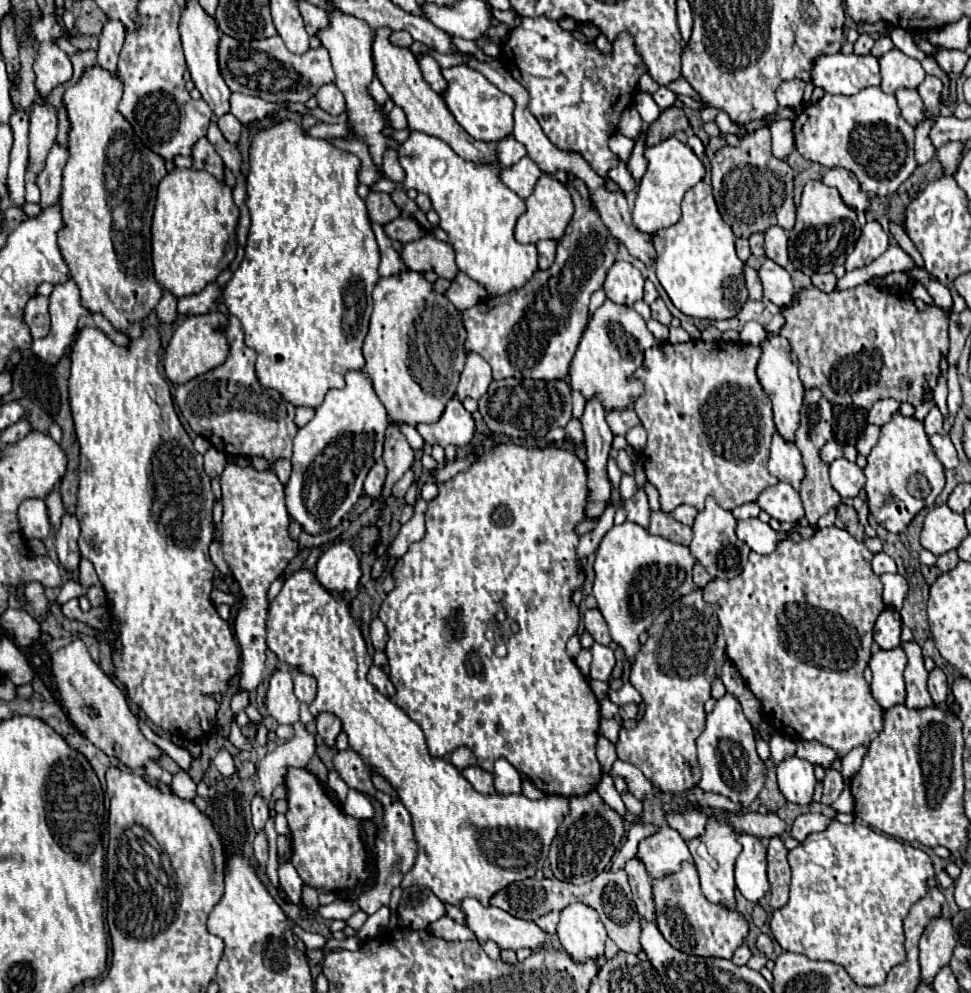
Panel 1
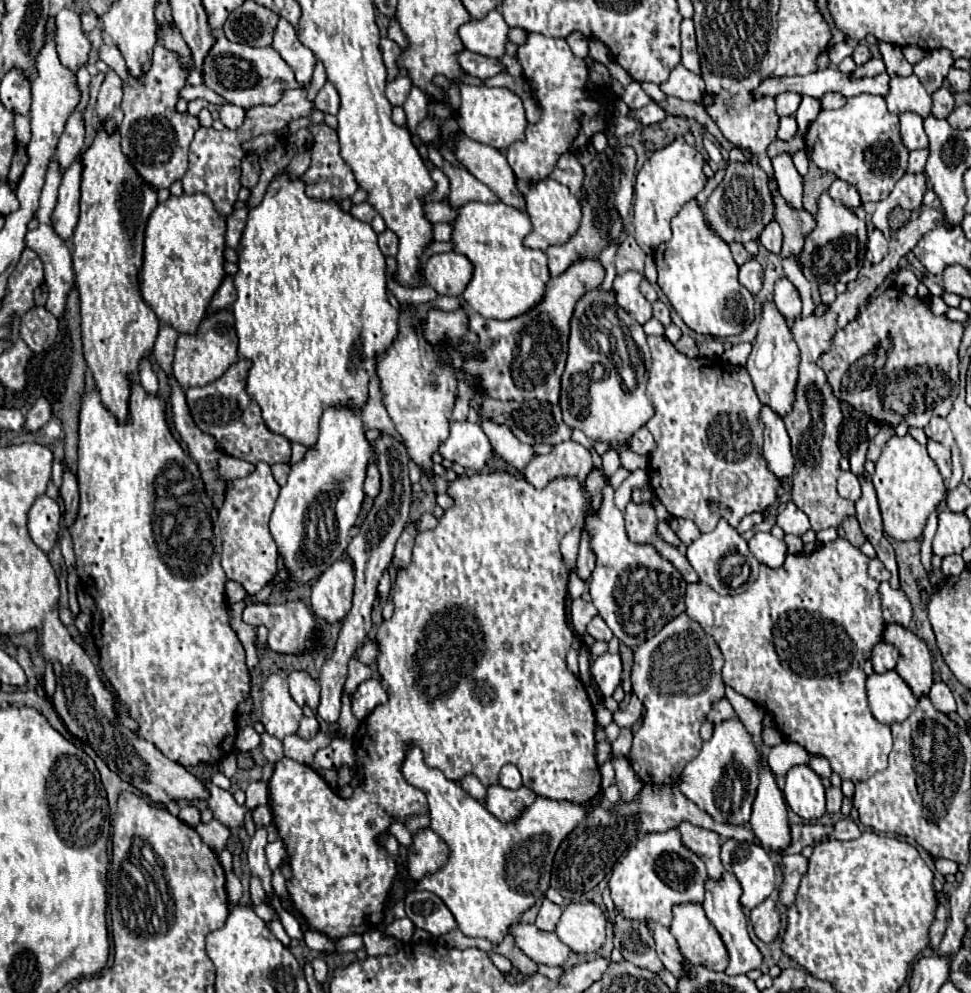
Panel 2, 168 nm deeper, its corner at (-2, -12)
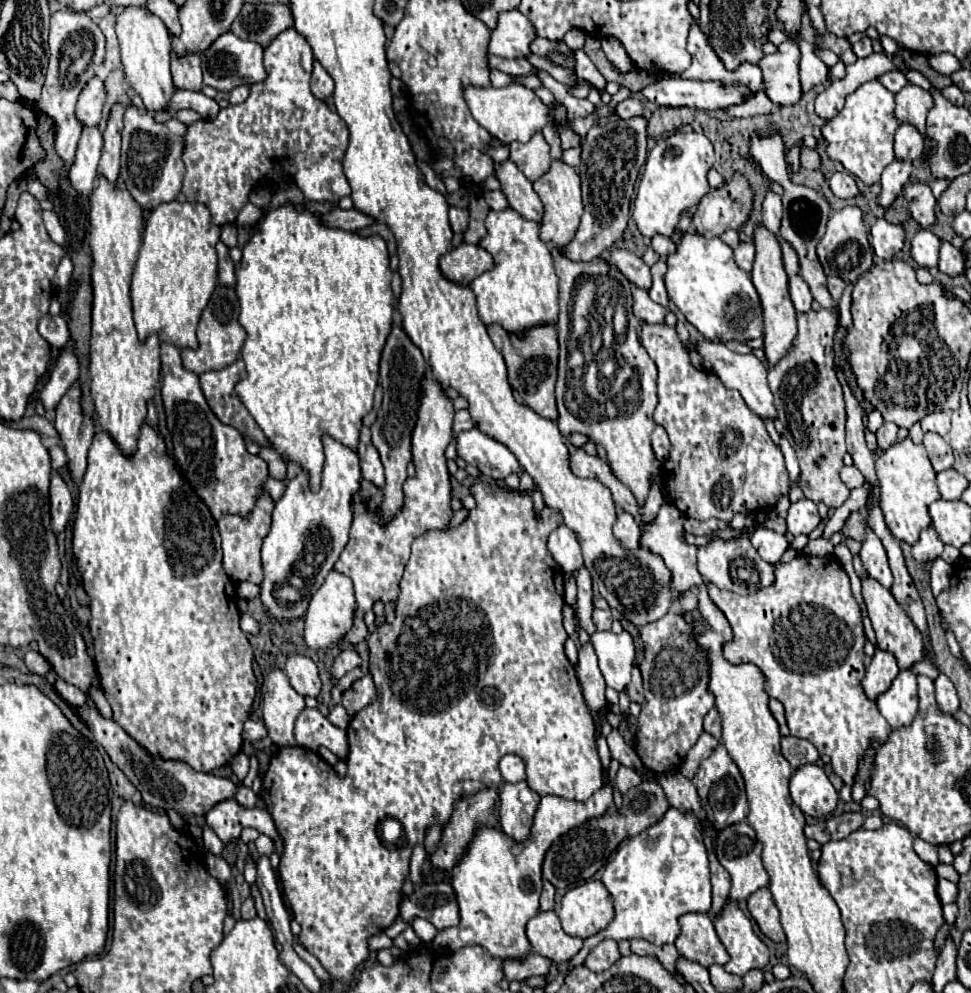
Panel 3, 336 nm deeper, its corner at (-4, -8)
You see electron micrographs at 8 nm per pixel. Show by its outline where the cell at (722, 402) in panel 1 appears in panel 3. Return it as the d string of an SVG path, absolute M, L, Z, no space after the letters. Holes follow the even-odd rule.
M643 323L641 343L659 369L659 405L655 409L653 419L667 431L671 441L669 457L663 461L663 469L667 469L665 493L669 501L687 517L717 517L723 521L731 521L735 513L755 513L763 507L773 507L777 503L777 497L789 491L789 481L783 453L771 441L765 423L753 417L745 401L741 401L741 395L733 389L727 389L715 373L707 375L707 369L695 369L691 365L689 351L681 343L673 327Z

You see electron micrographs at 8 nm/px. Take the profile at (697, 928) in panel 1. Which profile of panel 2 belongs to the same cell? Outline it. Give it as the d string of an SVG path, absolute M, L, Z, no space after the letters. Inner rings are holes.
M697 903L675 905L671 935L677 939L691 965L703 965L711 971L725 971L729 963L727 949Z

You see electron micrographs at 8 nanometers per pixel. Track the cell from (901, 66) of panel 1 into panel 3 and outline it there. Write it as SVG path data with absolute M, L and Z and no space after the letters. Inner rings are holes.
M907 83L895 95L895 117L899 121L909 121L909 123L917 125L917 129L923 135L925 135L925 117L931 107L933 107L931 93L913 83Z

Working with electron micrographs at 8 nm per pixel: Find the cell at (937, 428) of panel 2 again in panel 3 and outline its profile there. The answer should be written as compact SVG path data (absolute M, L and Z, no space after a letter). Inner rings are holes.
M943 411L929 413L929 417L921 419L921 427L923 427L923 431L933 431L933 433L939 433L941 437L945 437L949 433L949 427L951 427L949 415Z

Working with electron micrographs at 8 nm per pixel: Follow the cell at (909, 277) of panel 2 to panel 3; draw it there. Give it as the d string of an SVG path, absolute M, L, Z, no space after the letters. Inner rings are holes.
M909 183L903 189L903 197L909 201L909 211L911 217L921 225L921 227L931 227L935 221L935 197L929 189L927 183Z

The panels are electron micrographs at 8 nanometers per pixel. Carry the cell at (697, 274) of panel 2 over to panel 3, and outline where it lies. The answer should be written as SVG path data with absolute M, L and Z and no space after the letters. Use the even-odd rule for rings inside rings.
M675 229L671 235L675 243L675 253L667 255L667 273L665 273L665 287L669 299L679 307L685 319L703 333L709 341L745 341L763 335L763 311L759 303L759 295L755 285L751 283L751 275L741 271L733 261L733 249L725 245L721 239L705 239L699 233L683 233Z

